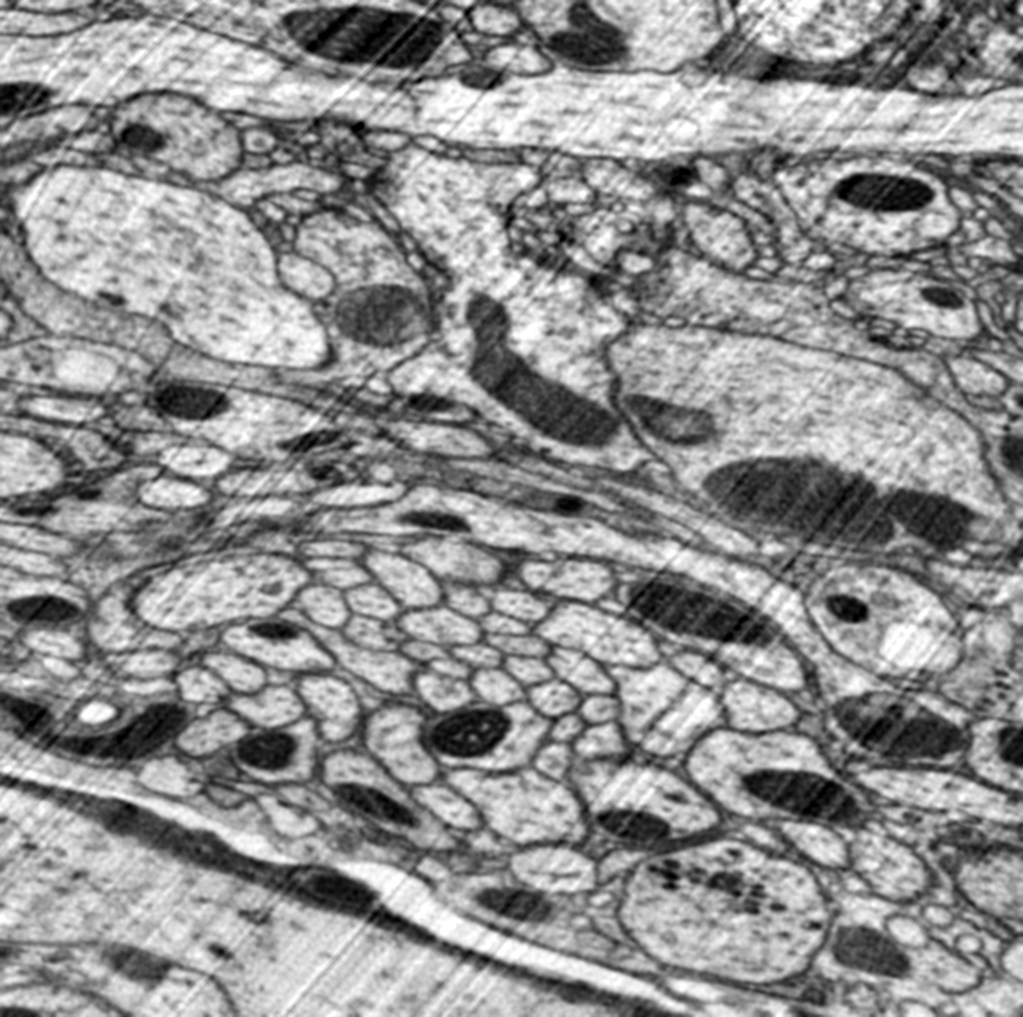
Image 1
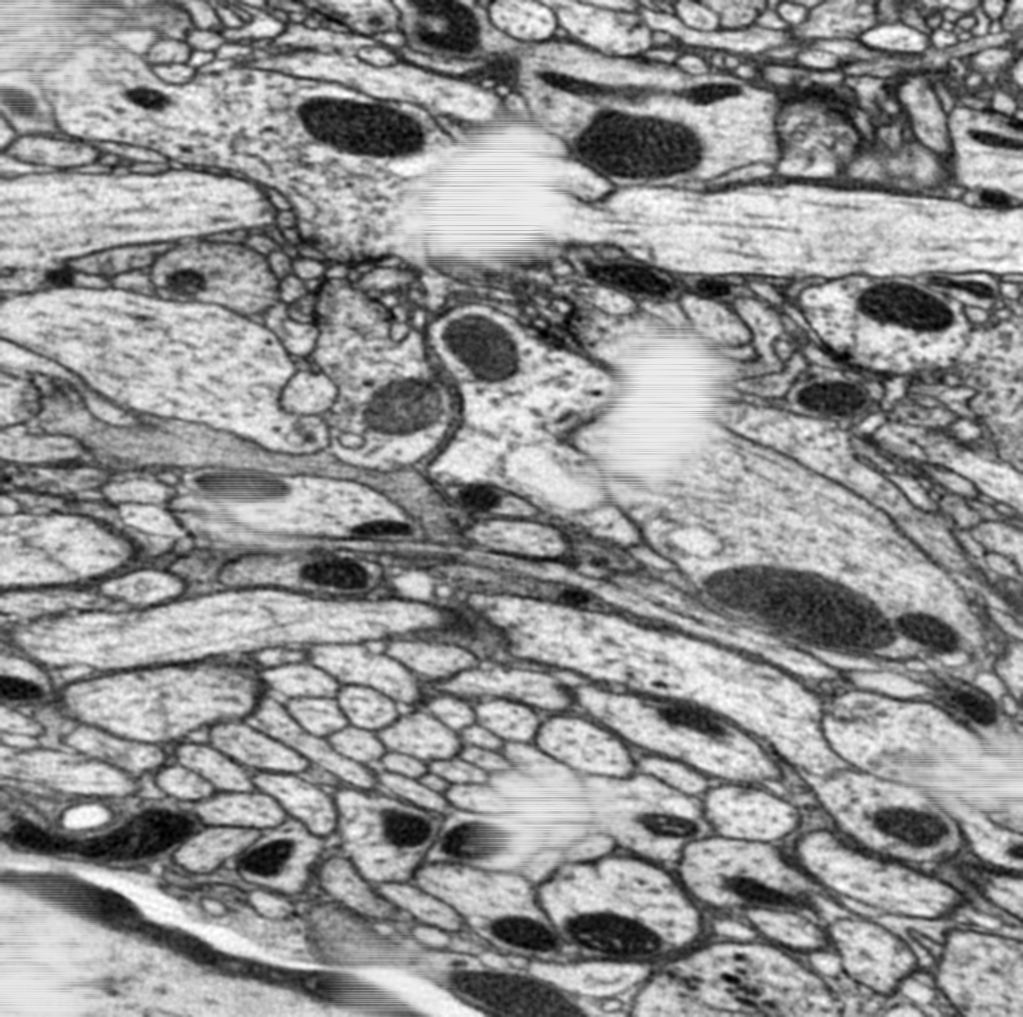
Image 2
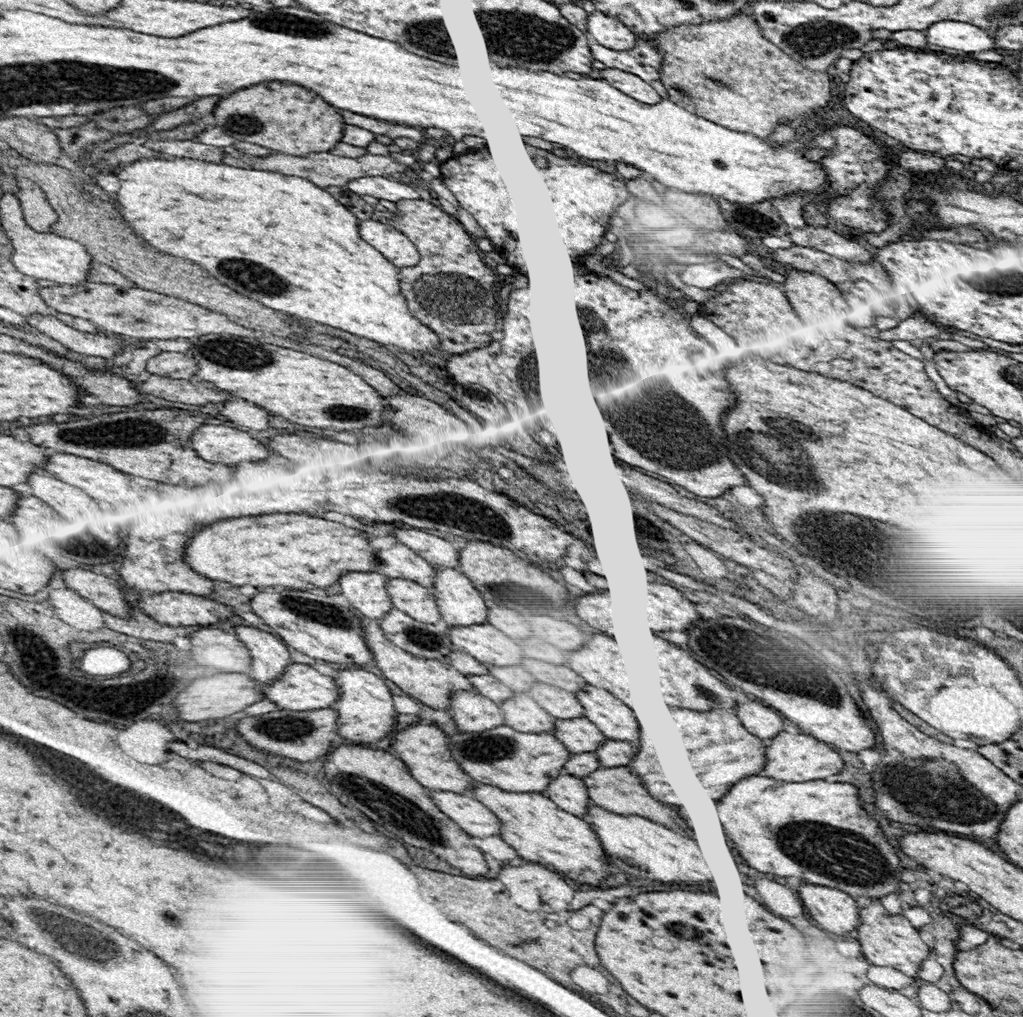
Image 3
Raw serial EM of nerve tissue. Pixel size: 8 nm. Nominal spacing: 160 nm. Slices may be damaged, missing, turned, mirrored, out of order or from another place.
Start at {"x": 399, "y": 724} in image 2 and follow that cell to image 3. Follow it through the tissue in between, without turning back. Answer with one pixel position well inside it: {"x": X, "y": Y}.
{"x": 488, "y": 644}

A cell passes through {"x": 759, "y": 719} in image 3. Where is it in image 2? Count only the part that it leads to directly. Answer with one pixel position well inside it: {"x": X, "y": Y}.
{"x": 676, "y": 774}

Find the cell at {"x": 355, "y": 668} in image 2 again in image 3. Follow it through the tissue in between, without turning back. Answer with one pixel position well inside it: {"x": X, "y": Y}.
{"x": 460, "y": 604}

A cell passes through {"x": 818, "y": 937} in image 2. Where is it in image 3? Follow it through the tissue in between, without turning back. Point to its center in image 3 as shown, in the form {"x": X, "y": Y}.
{"x": 838, "y": 912}

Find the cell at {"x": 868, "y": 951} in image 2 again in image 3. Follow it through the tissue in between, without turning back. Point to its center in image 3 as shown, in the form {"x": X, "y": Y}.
{"x": 887, "y": 939}

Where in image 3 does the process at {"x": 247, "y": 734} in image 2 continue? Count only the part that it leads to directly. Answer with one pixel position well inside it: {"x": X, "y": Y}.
{"x": 326, "y": 627}

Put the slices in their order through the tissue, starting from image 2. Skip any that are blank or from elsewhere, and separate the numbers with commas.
2, 1, 3

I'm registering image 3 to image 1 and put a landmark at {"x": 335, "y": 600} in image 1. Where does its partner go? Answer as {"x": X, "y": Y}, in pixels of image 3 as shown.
{"x": 366, "y": 585}

